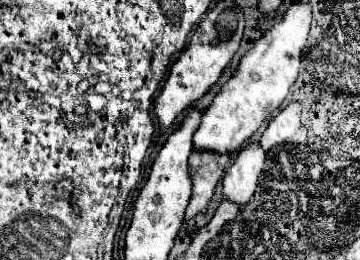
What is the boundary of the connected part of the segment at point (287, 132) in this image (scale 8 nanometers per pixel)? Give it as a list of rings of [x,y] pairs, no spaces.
[[[290,103],[286,109],[282,109],[268,125],[268,129],[262,133],[260,137],[260,145],[264,151],[270,151],[274,147],[280,147],[284,143],[288,143],[288,139],[292,139],[296,135],[296,131],[300,129],[300,113],[302,107],[300,103]]]

